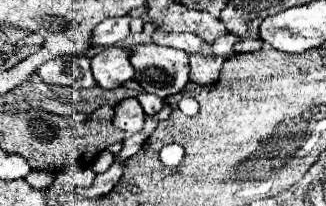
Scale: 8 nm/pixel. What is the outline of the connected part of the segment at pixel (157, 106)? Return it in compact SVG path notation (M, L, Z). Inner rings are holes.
M138 93L138 101L140 101L144 113L150 115L150 117L156 115L156 113L160 113L162 107L164 107L164 101L160 97L152 95L152 93Z

